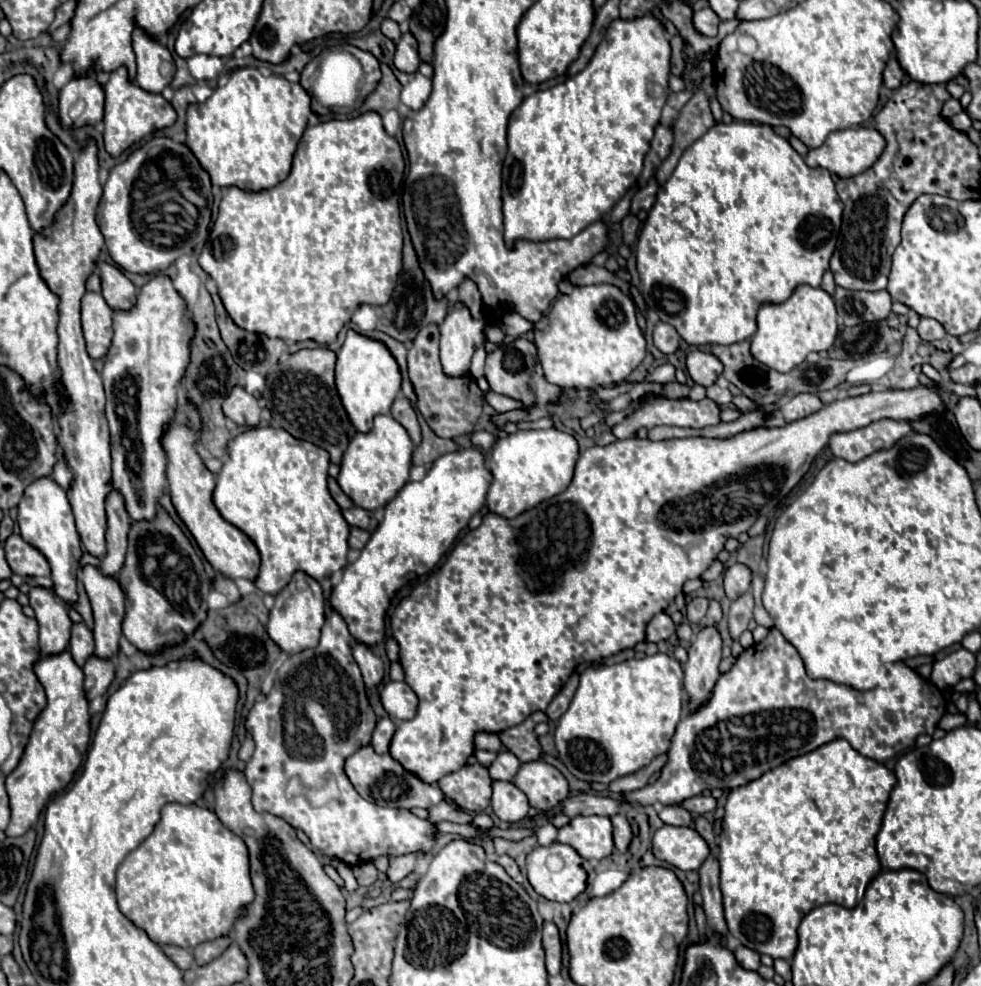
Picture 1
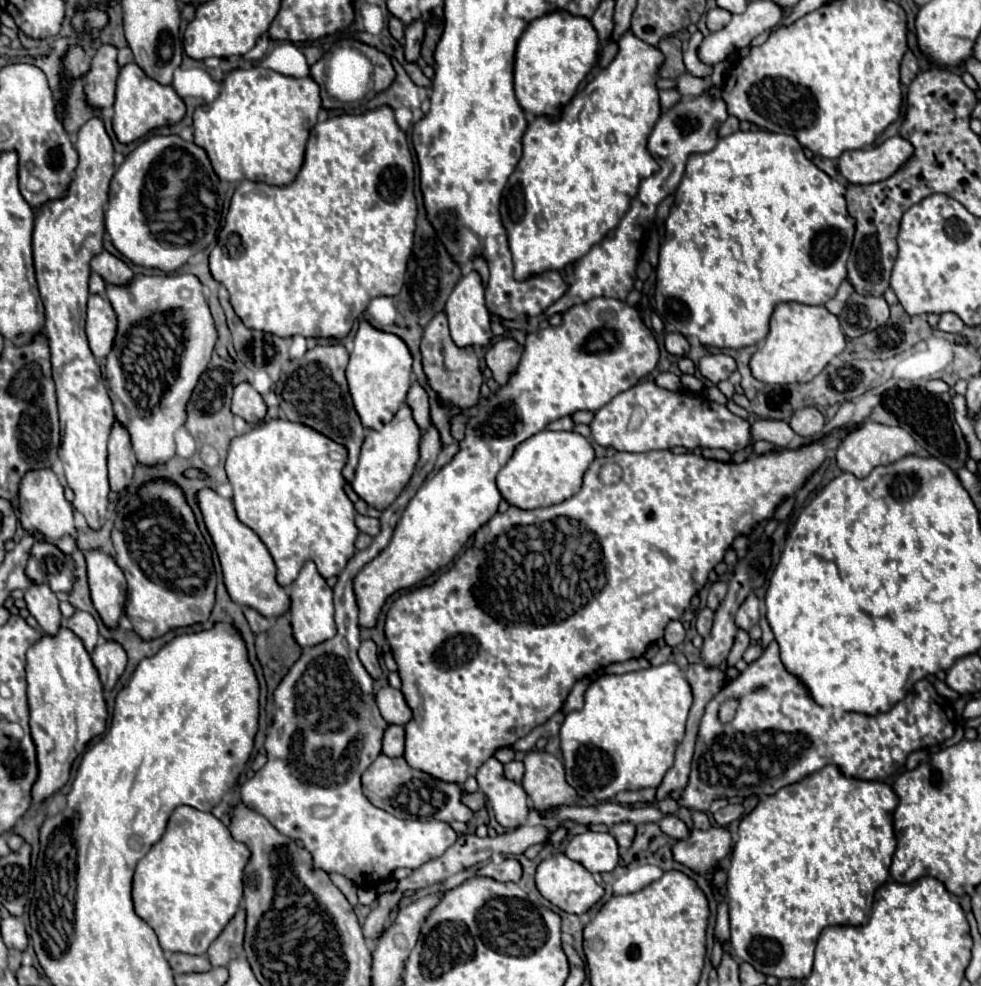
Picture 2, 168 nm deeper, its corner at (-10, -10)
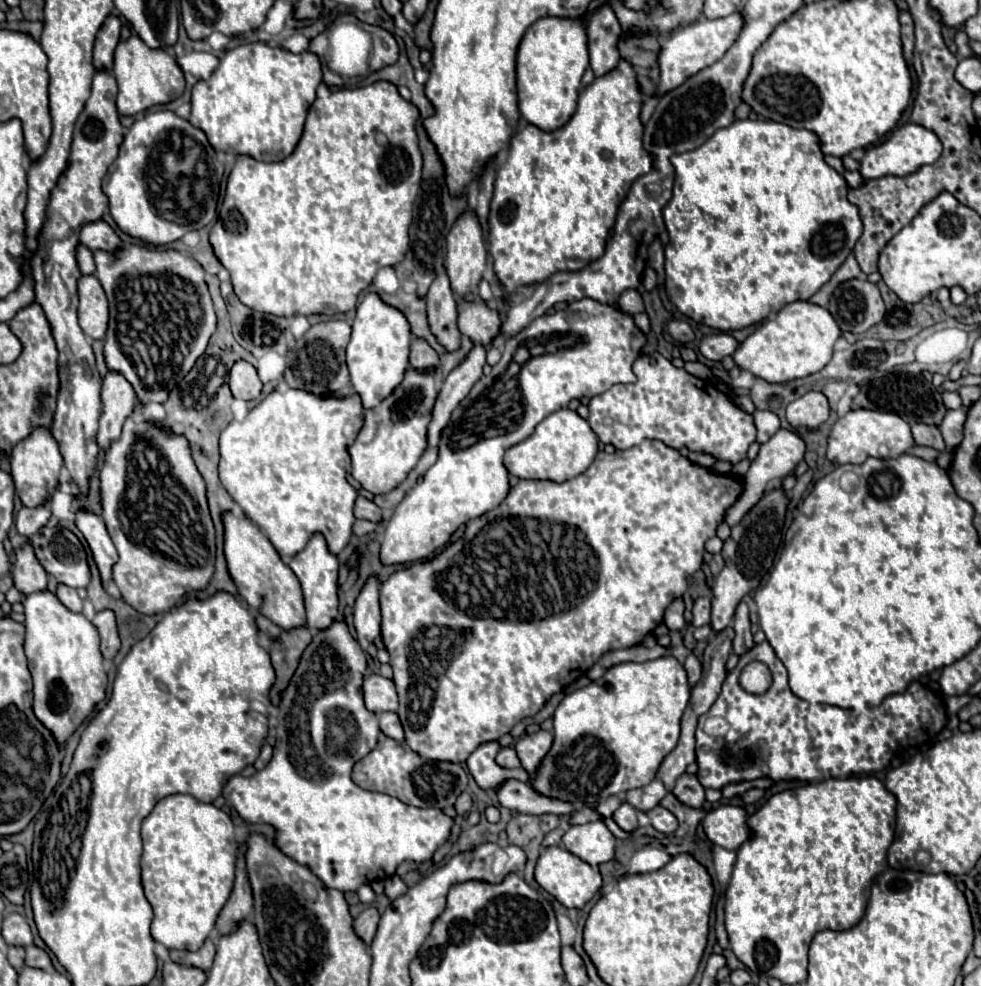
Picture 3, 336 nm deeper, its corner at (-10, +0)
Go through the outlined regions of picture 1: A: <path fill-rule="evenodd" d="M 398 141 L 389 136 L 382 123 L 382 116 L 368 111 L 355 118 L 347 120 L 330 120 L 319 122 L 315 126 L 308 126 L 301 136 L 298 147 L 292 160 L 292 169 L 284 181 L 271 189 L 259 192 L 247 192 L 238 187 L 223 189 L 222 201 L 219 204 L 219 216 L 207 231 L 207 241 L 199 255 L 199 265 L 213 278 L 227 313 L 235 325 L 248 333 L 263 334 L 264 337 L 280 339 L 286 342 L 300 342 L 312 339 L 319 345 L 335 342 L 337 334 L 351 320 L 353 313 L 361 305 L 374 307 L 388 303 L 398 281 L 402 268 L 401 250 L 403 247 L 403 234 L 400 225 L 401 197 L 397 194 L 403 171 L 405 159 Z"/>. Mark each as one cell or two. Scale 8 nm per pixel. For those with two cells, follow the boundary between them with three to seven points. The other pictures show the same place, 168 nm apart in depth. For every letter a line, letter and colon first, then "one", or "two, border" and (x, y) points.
A: one

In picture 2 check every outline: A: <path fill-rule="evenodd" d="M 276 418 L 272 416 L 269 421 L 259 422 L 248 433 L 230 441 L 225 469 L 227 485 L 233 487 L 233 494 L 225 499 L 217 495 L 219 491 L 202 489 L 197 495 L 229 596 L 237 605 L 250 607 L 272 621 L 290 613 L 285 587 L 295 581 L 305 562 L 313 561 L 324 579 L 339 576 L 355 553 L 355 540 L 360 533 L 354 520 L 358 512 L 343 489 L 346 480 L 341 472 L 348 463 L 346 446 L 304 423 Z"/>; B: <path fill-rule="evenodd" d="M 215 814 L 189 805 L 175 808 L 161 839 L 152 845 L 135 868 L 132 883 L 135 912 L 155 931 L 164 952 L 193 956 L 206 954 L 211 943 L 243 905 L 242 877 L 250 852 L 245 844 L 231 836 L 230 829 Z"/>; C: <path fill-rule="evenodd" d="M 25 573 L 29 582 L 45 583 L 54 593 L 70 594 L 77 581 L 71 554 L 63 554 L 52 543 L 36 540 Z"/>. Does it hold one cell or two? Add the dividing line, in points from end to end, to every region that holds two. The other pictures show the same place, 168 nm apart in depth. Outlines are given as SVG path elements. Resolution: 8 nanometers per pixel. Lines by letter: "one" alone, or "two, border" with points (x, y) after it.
A: two, border (230, 496), (236, 515), (258, 536), (268, 550), (275, 565), (275, 578), (284, 587)
B: one
C: one

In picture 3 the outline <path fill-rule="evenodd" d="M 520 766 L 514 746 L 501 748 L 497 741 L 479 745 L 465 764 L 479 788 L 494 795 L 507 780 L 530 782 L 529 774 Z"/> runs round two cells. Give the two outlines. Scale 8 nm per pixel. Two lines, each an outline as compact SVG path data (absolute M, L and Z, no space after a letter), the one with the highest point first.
M490 741L479 745L465 764L467 772L473 776L479 788L486 793L496 794L505 781L513 779L521 782L530 782L529 774L520 766L507 769L496 763L499 750L502 749L497 741Z
M513 745L509 747L503 747L499 750L496 763L498 763L500 767L505 767L507 769L521 766L519 756L517 756L517 752Z

